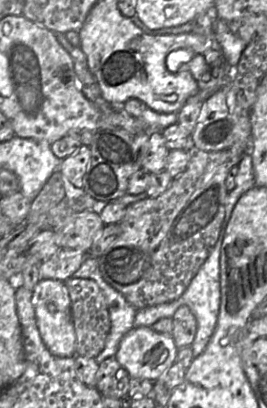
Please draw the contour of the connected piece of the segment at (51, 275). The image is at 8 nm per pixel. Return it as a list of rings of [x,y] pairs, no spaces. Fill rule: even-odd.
[[[60,249],[39,267],[41,279],[57,279],[66,281],[80,268],[89,252],[75,249]]]

